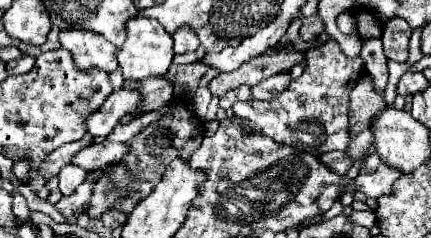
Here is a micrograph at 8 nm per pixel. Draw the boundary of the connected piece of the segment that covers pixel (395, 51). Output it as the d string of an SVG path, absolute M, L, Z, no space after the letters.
M391 18L383 30L383 46L385 56L395 62L405 62L409 54L409 36L411 26L403 18Z

